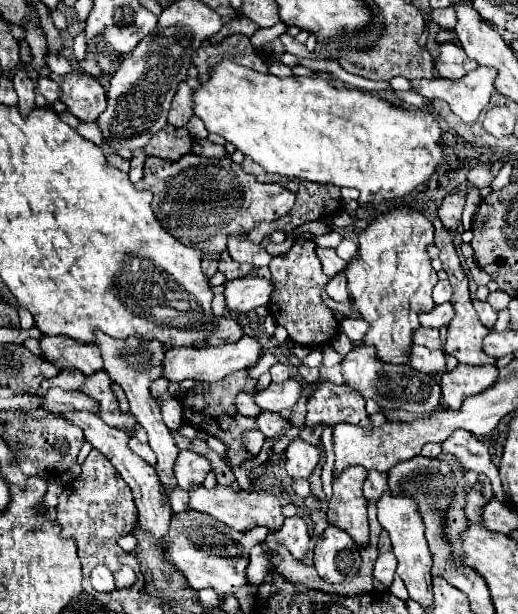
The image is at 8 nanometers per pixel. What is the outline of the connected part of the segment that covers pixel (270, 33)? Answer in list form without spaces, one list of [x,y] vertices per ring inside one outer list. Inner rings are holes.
[[[279,22],[279,24],[275,24],[275,26],[271,26],[271,28],[259,28],[249,40],[251,40],[251,44],[253,44],[257,50],[261,50],[265,42],[269,42],[269,40],[281,36],[285,30],[287,30],[287,26],[285,26],[283,22]]]

